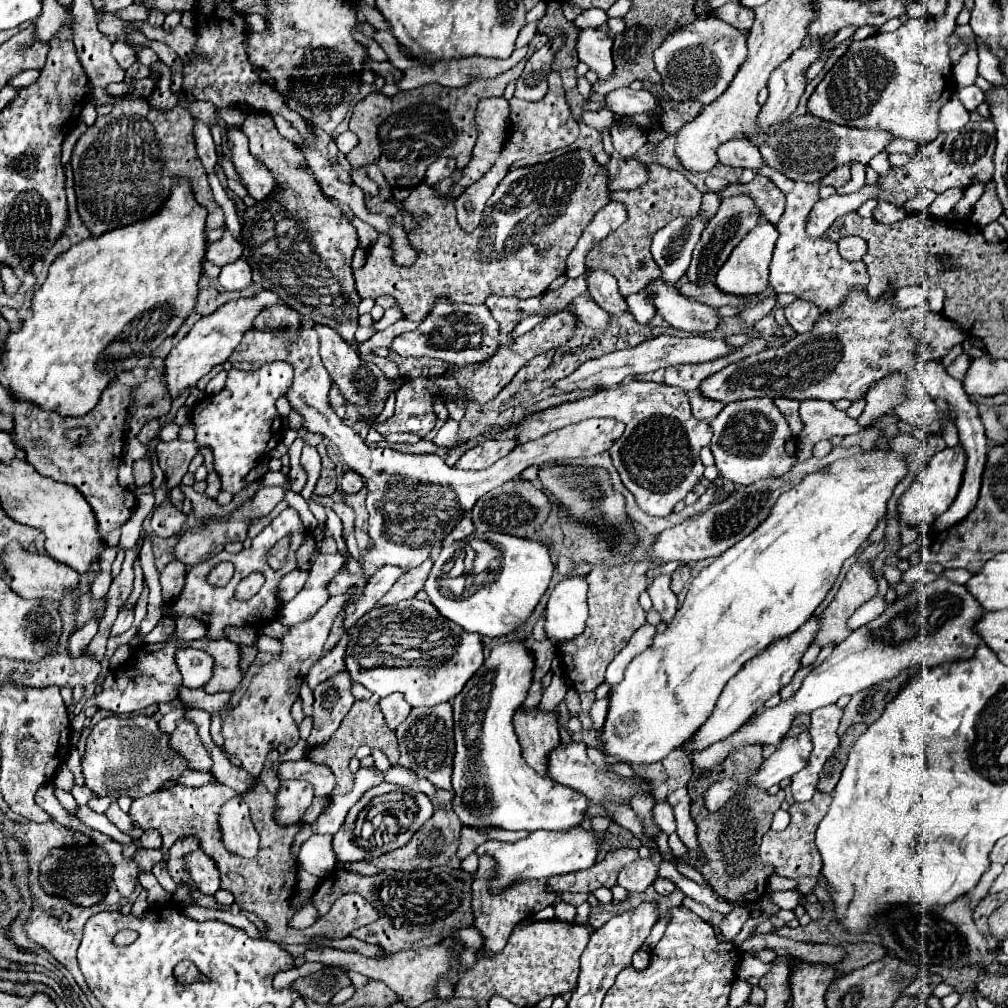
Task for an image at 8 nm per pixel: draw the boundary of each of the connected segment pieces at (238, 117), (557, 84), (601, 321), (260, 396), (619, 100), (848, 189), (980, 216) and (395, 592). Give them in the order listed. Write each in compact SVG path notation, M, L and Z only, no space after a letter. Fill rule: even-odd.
M226 107L225 109L221 109L220 116L225 125L228 127L241 126L247 117L247 115L234 107Z
M555 71L549 75L549 93L541 101L521 101L521 99L513 97L509 103L511 103L511 127L509 127L509 137L503 145L499 159L489 169L489 173L485 173L479 181L475 181L473 185L467 187L465 193L461 195L461 199L457 199L457 203L455 203L457 205L457 221L461 223L461 229L467 233L471 233L480 224L487 199L493 195L497 183L505 177L505 173L509 171L509 167L515 161L525 159L529 155L541 155L541 153L547 153L553 149L567 147L579 135L579 125L571 117L569 105L565 101L565 89L563 89L561 77ZM465 203L471 203L471 209L465 209Z
M579 295L577 299L573 299L573 303L575 303L575 315L579 317L581 325L591 327L595 331L605 331L605 327L609 327L609 315L587 295Z
M273 361L267 363L265 367L259 367L257 371L241 371L241 369L229 369L227 383L221 393L217 395L205 395L191 413L191 421L195 425L197 433L197 443L199 445L209 445L215 455L215 471L221 475L221 489L229 493L239 493L241 491L241 479L251 471L251 467L257 463L257 459L265 453L275 449L275 445L281 441L281 417L277 413L275 401L289 391L289 383L293 383L293 367L285 361Z
M629 87L615 89L615 91L607 93L605 103L607 103L609 111L613 111L613 113L661 115L661 101L647 89L643 89L643 91L633 91Z
M853 161L853 163L851 163L851 181L849 181L845 187L837 188L837 193L845 194L859 191L859 189L865 185L865 169L867 169L865 163Z
M989 181L985 185L985 193L975 203L973 223L979 227L985 227L987 223L993 223L1001 213L1003 213L1003 207L1001 207L1001 201L997 199L997 189L993 187L993 181Z
M427 559L427 561L423 561L421 565L409 569L407 573L403 573L403 575L397 579L397 583L391 587L391 591L389 591L379 603L381 603L381 605L391 605L391 603L399 603L399 601L403 601L403 599L415 597L417 591L423 589L423 585L425 585L425 581L427 581L427 577L429 577L431 567L433 567L433 561Z

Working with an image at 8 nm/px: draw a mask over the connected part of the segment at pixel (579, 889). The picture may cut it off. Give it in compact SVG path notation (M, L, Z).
M632 848L611 851L603 861L597 861L585 871L575 871L569 875L557 875L549 879L549 889L553 893L571 891L571 893L591 893L597 887L613 887L617 883L619 871L640 858L638 850Z

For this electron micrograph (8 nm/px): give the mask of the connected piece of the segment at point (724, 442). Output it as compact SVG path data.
M745 399L727 403L723 411L709 421L709 425L713 427L713 439L709 447L715 455L715 465L725 479L737 485L751 485L759 479L785 475L795 463L797 439L789 431L785 417L771 399Z

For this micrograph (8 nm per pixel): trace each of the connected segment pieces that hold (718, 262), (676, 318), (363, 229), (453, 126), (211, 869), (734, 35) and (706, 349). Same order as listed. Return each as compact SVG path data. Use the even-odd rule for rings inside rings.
M735 195L735 197L723 199L717 215L707 223L697 247L693 249L693 259L687 269L689 283L695 283L695 285L711 283L715 279L717 271L727 261L727 257L731 255L731 251L735 249L735 245L757 225L759 217L761 217L761 213L757 211L757 207L755 207L753 199L749 199L749 195Z
M653 279L645 289L649 291L649 303L653 303L657 313L665 317L671 327L687 333L707 333L715 329L719 319L713 307L681 295L677 287L669 287L659 279Z
M353 217L353 226L357 230L359 244L363 248L369 248L377 241L378 232L369 224Z
M525 59L519 61L509 71L493 79L475 79L459 89L443 87L439 83L429 83L419 89L403 91L395 97L385 97L381 93L371 93L359 101L353 109L349 129L359 137L353 151L347 153L351 167L361 167L365 163L377 163L391 187L415 187L423 181L427 167L437 157L455 157L457 169L465 167L471 159L471 151L477 139L475 127L475 107L481 97L503 95L505 87L515 81L525 67Z
M197 849L193 853L187 853L183 857L183 863L185 863L185 871L191 875L191 879L195 881L195 885L203 893L211 893L213 895L219 889L217 865L201 849Z
M707 17L707 19L699 19L683 29L677 29L675 33L671 33L661 47L655 51L655 69L659 71L659 75L663 77L663 87L665 91L671 95L673 101L701 101L703 105L713 103L733 81L735 73L739 71L741 63L745 63L747 59L747 35L739 29L735 29L733 25L717 19L717 17Z
M657 335L637 347L615 351L609 355L603 355L599 359L589 359L583 363L577 371L573 371L569 377L559 379L555 385L561 391L575 391L575 389L589 389L589 387L615 387L621 381L635 377L639 373L649 373L657 371L661 367L673 367L673 365L687 365L687 363L707 363L715 361L721 357L727 357L735 353L735 347L727 345L725 339L713 339L707 335L697 335L697 337L677 337L677 335Z

